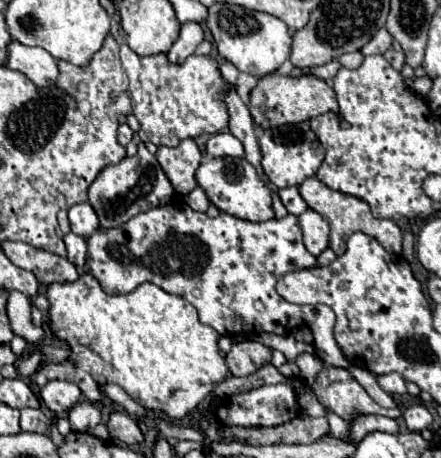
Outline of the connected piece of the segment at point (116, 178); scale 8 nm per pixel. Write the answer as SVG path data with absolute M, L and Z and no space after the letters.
M144 143L138 145L138 153L134 157L124 157L120 163L104 167L104 171L100 171L100 175L88 187L88 201L100 219L100 229L118 227L132 219L136 213L170 203L172 197L174 197L172 183L168 181L160 163L146 149Z

